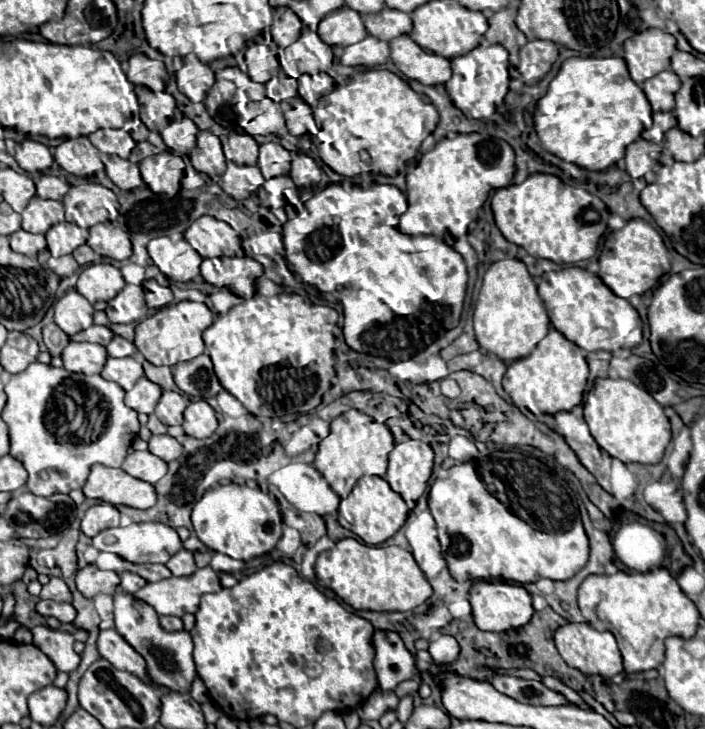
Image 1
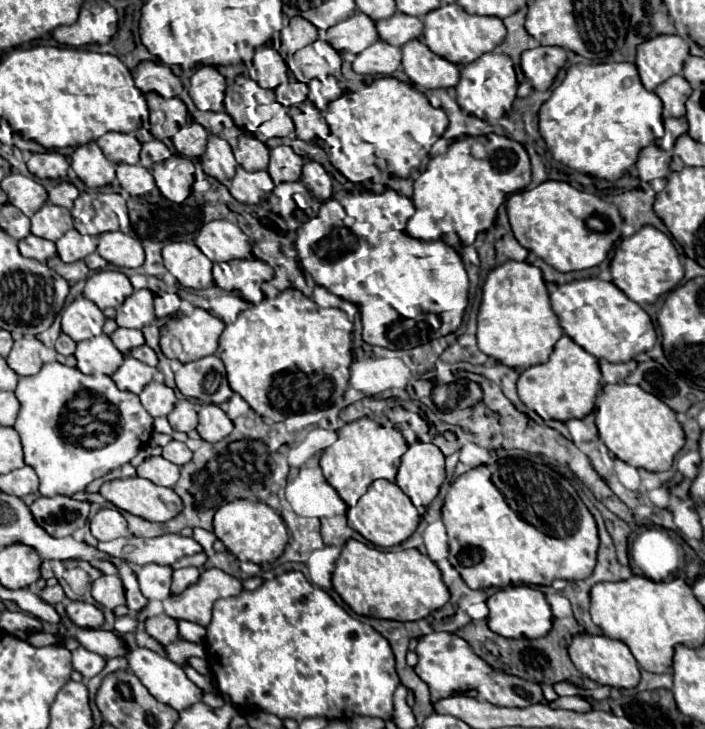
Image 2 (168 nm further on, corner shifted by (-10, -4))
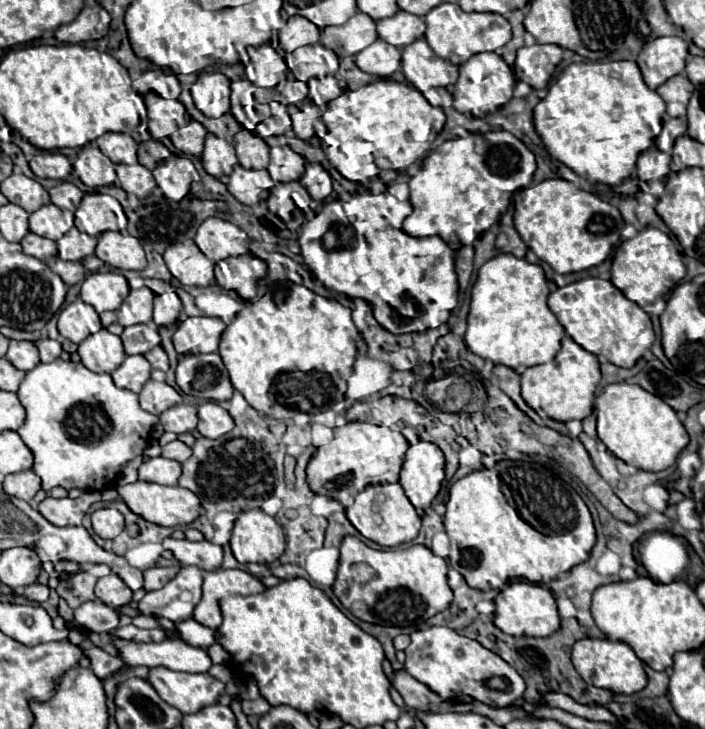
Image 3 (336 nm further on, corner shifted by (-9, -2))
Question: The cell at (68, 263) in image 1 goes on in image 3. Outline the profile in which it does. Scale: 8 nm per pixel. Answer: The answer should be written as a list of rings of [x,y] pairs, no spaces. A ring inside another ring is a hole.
[[[45,258],[45,264],[67,284],[73,286],[77,282],[83,282],[85,278],[85,268],[81,262],[65,262],[61,258]]]

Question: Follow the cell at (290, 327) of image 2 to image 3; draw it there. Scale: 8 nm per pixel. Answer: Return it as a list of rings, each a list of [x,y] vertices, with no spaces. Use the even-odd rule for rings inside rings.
[[[289,280],[281,284],[283,288],[271,290],[257,302],[247,304],[227,326],[219,344],[219,354],[231,376],[233,388],[239,390],[257,412],[273,418],[279,416],[279,406],[311,412],[327,410],[333,402],[341,402],[347,392],[347,378],[353,370],[359,338],[359,330],[351,320],[351,308],[341,306],[337,300],[323,298],[301,284]]]

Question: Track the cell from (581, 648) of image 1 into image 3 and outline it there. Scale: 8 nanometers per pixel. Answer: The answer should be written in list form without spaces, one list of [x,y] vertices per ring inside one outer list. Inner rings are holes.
[[[583,638],[575,642],[571,660],[575,670],[587,684],[597,688],[611,690],[613,694],[635,694],[647,686],[647,674],[643,670],[643,662],[635,656],[635,652],[623,642],[611,642],[601,638]]]

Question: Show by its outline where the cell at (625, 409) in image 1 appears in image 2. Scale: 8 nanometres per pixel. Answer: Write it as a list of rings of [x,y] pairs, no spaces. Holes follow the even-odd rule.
[[[626,382],[606,384],[598,394],[594,412],[600,440],[610,452],[634,468],[644,468],[650,472],[670,470],[674,456],[684,446],[684,430],[676,418],[676,412],[640,386],[630,386]]]

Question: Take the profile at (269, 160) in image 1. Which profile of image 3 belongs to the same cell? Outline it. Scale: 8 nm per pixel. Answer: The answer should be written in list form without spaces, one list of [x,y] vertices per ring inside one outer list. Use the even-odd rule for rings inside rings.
[[[289,146],[270,149],[270,163],[267,168],[273,182],[291,182],[299,180],[305,170],[305,158],[293,152]]]

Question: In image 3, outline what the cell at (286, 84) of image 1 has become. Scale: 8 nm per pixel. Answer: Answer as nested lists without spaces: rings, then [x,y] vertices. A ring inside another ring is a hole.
[[[281,80],[275,88],[273,88],[273,98],[285,106],[289,104],[297,104],[303,98],[307,97],[307,83],[299,80]]]

